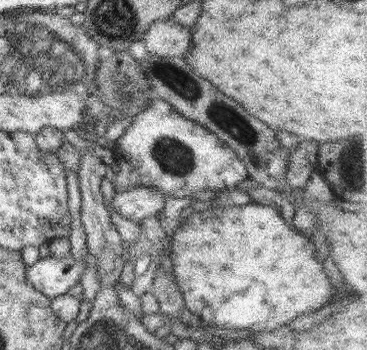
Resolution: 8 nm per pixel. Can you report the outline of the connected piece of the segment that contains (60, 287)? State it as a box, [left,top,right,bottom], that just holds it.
[27,254,89,297]

